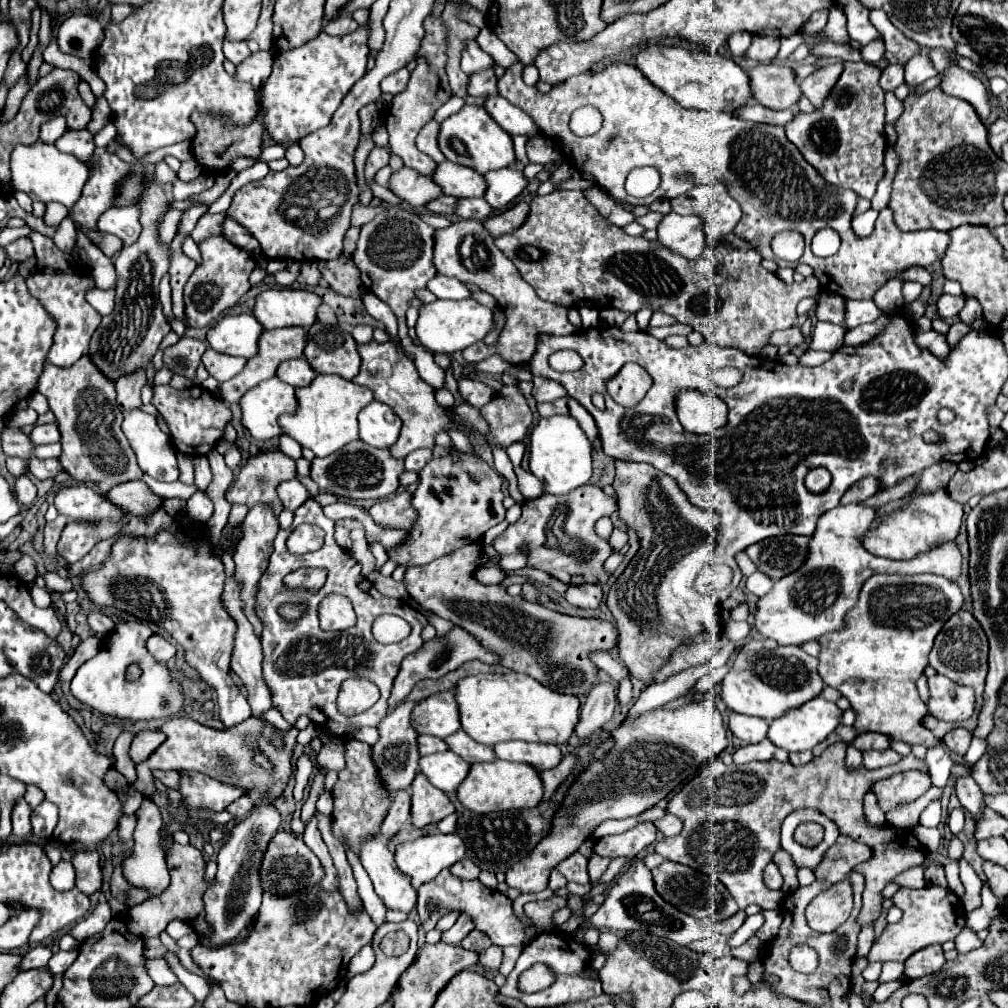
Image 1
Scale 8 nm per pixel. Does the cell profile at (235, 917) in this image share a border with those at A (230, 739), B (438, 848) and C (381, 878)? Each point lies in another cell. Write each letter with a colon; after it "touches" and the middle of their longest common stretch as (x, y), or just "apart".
A: touches (262, 801)
B: apart
C: apart

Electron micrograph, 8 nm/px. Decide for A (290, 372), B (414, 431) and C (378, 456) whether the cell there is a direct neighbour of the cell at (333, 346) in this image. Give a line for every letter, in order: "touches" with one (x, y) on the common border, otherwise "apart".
A: touches (310, 365)
B: touches (360, 362)
C: apart

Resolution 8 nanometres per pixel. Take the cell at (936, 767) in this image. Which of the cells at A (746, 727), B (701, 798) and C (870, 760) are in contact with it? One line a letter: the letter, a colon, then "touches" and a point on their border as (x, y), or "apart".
A: apart
B: touches (927, 765)
C: apart

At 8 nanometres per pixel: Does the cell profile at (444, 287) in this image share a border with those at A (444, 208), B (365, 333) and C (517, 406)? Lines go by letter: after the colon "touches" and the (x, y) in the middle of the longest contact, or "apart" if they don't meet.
A: apart
B: apart
C: apart

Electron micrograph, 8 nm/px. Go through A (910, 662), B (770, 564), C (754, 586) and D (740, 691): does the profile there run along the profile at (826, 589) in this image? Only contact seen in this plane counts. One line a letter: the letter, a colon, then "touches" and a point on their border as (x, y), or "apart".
A: touches (884, 572)
B: touches (802, 563)
C: touches (769, 591)
D: touches (778, 642)

